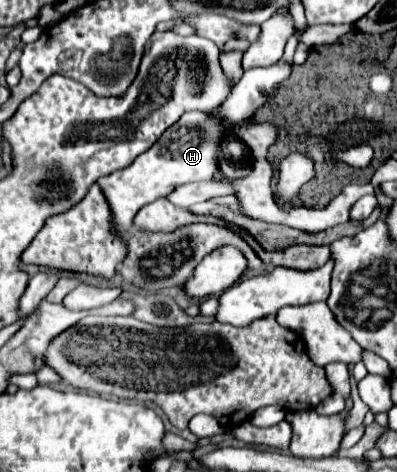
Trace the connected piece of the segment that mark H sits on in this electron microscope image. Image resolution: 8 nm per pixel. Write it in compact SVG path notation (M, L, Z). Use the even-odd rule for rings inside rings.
M193 111L185 113L175 125L171 125L151 149L147 149L143 155L139 155L131 167L125 167L123 171L115 171L111 175L105 175L97 181L101 187L109 207L111 207L111 225L113 233L117 237L125 237L127 231L133 225L133 217L137 211L159 199L167 197L175 187L193 183L193 181L207 181L213 177L217 161L215 161L215 145L219 143L221 135L229 129L227 121L217 121L209 113Z

